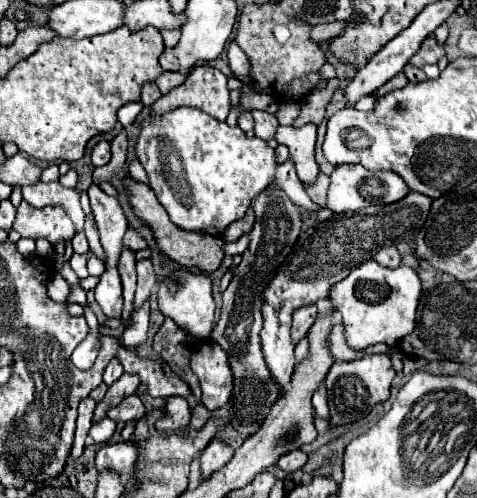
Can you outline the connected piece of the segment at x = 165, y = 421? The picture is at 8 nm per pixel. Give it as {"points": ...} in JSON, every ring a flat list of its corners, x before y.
{"points":[[169,397,165,399,165,415,159,419,159,431,173,431,173,429,183,429,189,425,191,413,189,405,181,397]]}

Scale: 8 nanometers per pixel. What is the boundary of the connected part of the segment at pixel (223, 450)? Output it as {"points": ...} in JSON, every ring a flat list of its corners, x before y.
{"points":[[219,437,211,439,209,447,201,455,201,475,203,475,203,479,213,475,217,469,221,469,231,457,233,457,233,449,223,439,219,439]]}

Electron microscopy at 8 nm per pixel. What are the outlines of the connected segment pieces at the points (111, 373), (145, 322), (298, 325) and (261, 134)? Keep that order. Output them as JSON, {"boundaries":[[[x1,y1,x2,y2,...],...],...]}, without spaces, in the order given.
{"boundaries":[[[115,357,115,359,107,365,107,369,105,369,105,373,103,373,103,383,105,383,105,385,111,385,111,383,115,383,121,375,123,375,123,365,121,365,119,359]],[[147,300,141,309,137,310,138,314,143,314,143,319,139,319,139,323,137,325,133,325,133,327,129,327,129,329,125,329,125,333,123,333,123,345,125,347,133,347,133,345,141,345,141,343,145,343,145,339,147,339,147,327,149,327,149,300]],[[315,305,299,307,299,309,293,313,293,333,291,333,291,337,293,337,295,343,307,335,307,331,311,329,311,325,315,323,315,317,317,317]],[[251,111,255,119,255,135,263,141,269,141,275,137,275,129,279,127,279,121,275,115,265,113,265,111]]]}

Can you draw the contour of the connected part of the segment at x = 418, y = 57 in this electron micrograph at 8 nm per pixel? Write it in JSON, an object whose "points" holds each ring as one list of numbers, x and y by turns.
{"points":[[429,35,429,37,421,43,421,49,411,57,409,65,413,65,413,67,423,67,423,65,429,65,429,63,437,63,443,55,445,55,445,47,437,43,435,35]]}

